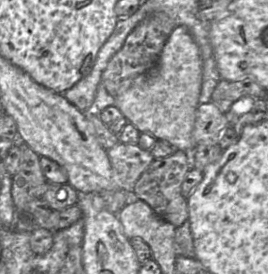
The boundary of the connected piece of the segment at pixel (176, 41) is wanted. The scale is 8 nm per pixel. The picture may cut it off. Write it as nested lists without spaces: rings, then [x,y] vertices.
[[[186,26],[173,29],[156,65],[147,73],[138,76],[131,86],[115,98],[115,106],[140,133],[152,135],[157,140],[171,144],[176,150],[192,153],[196,147],[193,128],[202,84],[202,59],[200,49]]]

